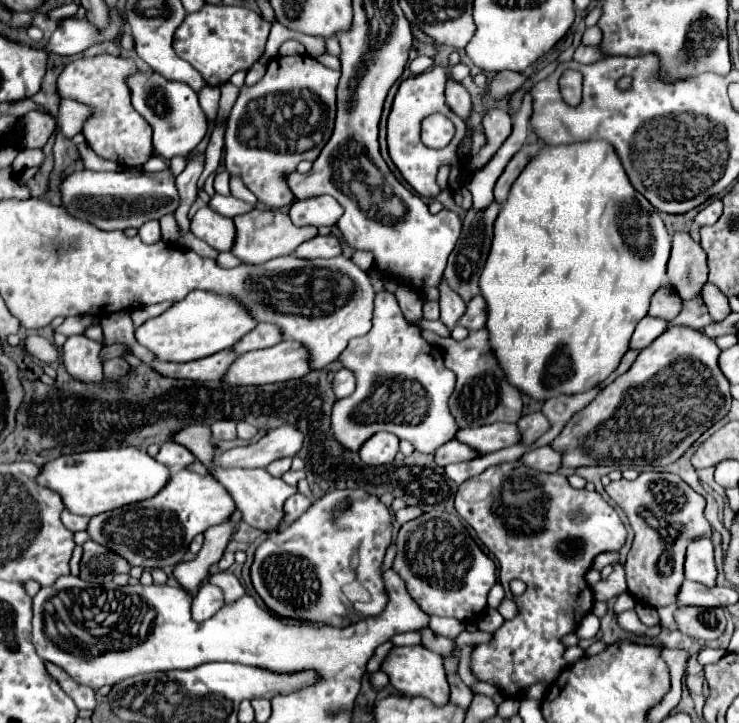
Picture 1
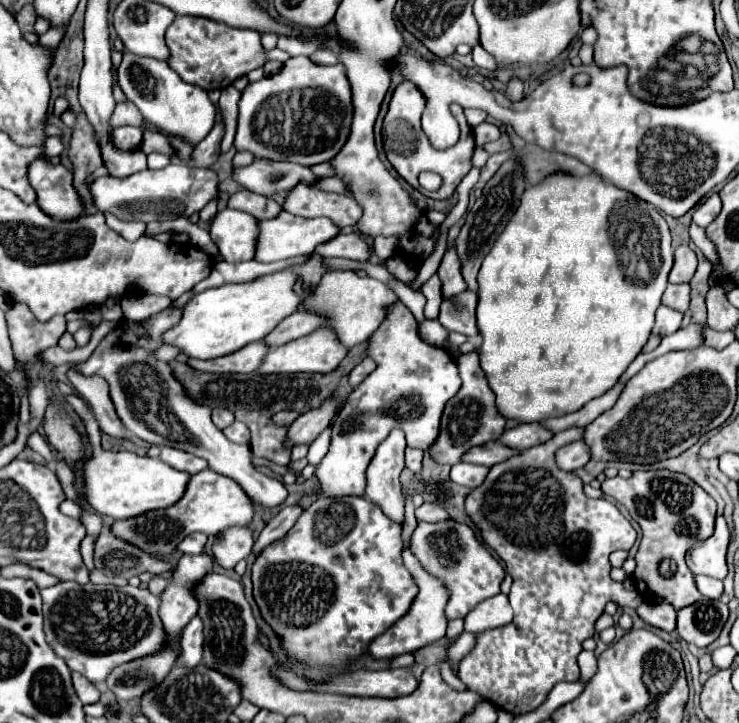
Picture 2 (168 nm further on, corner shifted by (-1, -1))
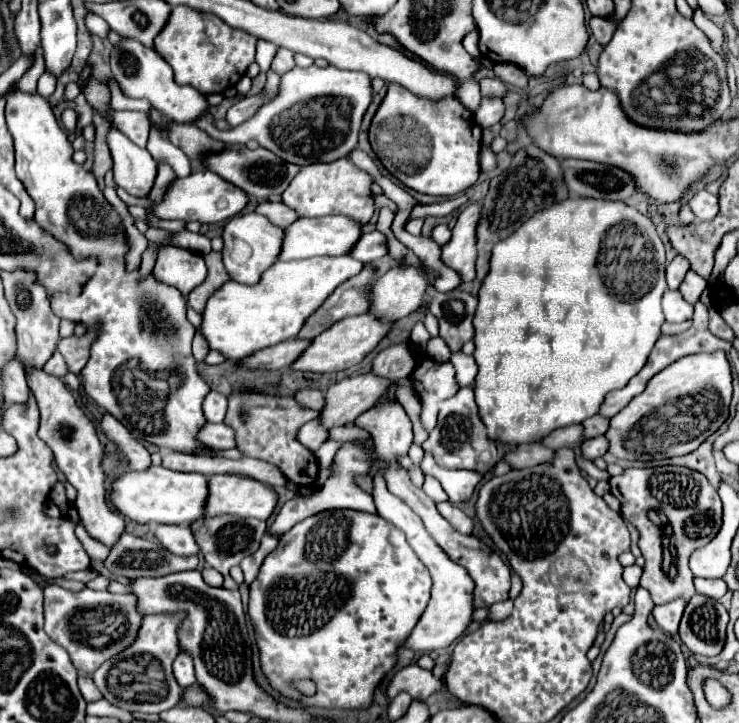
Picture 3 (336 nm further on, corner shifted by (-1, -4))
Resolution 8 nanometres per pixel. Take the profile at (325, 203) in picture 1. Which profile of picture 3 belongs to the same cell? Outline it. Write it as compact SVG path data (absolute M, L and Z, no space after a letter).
M339 158L329 164L303 166L293 178L289 188L283 192L283 202L297 210L299 216L327 216L343 214L361 224L367 224L375 212L375 200L371 192L373 176L357 168L349 158Z

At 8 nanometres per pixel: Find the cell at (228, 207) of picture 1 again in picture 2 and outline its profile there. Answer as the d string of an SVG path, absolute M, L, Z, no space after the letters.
M247 189L233 193L229 197L227 207L237 209L237 211L245 211L245 213L253 215L255 219L271 219L271 217L279 215L279 211L281 211L281 205L273 197L263 197L253 191L247 191Z

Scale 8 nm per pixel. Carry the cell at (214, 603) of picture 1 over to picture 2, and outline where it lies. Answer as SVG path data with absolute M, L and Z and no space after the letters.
M199 615L187 623L183 629L183 639L181 639L181 657L175 663L177 667L195 667L201 663L203 657L203 621Z

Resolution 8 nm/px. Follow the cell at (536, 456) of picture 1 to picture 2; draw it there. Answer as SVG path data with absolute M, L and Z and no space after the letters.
M575 441L569 445L559 447L559 453L555 453L555 463L563 471L575 471L585 467L589 461L589 449L585 447L583 441Z

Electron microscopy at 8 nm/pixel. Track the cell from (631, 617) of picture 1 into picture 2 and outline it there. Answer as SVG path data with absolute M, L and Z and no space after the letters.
M643 603L637 609L637 615L645 623L649 623L649 625L653 625L657 629L663 629L663 631L669 631L669 633L675 629L675 615L677 615L677 611L673 611L673 607L667 605L667 603L661 603L661 605Z

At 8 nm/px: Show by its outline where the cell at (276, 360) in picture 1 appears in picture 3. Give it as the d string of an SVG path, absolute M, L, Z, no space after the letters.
M367 312L363 316L343 318L343 320L335 322L331 328L327 328L323 334L313 338L309 348L291 364L291 368L303 370L303 372L339 372L339 370L351 368L377 348L377 344L389 332L391 326L393 326L393 322L385 322L371 312Z

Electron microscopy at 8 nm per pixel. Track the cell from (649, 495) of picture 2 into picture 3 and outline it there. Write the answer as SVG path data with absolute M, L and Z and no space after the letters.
M659 466L659 468L625 468L623 474L609 478L611 494L621 502L621 512L627 522L631 522L639 532L639 550L645 556L641 586L651 594L655 604L665 604L675 598L689 600L695 594L695 586L691 582L689 572L689 556L693 550L705 546L715 538L721 528L721 498L711 482L695 470L687 470L681 466Z

